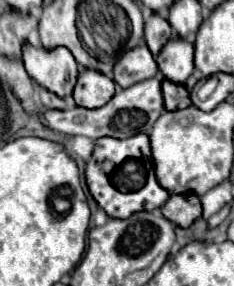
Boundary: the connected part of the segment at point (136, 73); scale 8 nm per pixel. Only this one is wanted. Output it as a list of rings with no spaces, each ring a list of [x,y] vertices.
[[[138,45],[136,49],[130,49],[120,57],[120,61],[114,67],[114,81],[120,87],[130,87],[134,83],[140,83],[144,79],[150,79],[158,73],[158,65],[154,55],[146,45]]]

